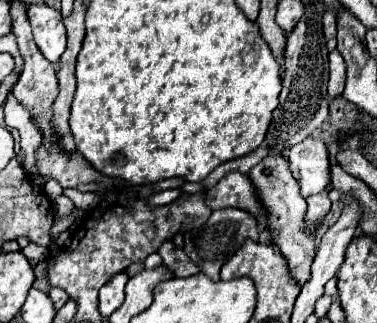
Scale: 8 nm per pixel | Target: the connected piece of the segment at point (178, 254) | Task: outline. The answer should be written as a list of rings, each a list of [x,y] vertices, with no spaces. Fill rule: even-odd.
[[[172,240],[164,242],[158,248],[158,254],[164,258],[164,266],[168,266],[168,270],[172,270],[176,276],[192,276],[200,272],[200,268]]]

